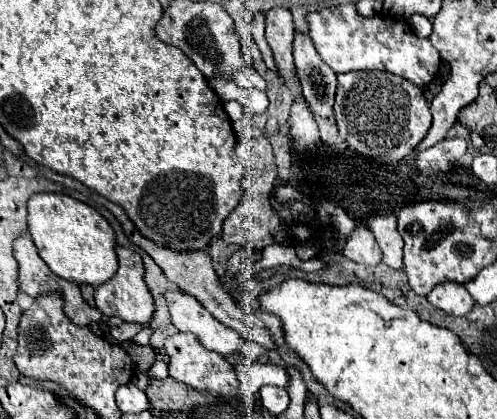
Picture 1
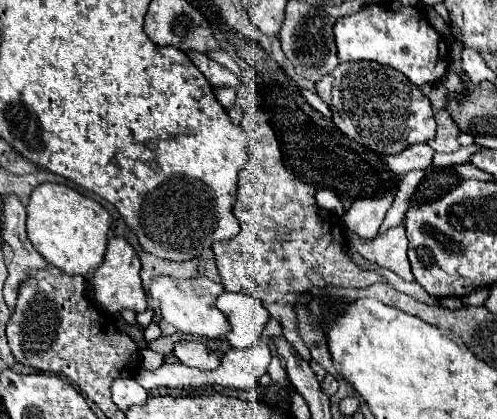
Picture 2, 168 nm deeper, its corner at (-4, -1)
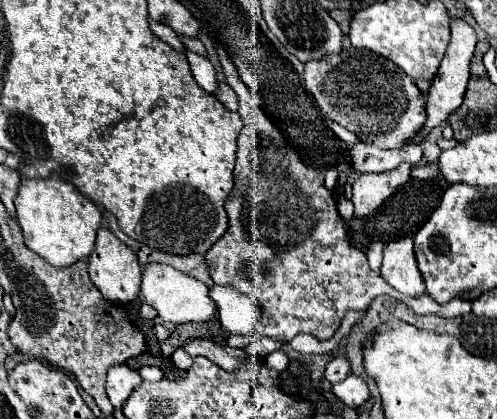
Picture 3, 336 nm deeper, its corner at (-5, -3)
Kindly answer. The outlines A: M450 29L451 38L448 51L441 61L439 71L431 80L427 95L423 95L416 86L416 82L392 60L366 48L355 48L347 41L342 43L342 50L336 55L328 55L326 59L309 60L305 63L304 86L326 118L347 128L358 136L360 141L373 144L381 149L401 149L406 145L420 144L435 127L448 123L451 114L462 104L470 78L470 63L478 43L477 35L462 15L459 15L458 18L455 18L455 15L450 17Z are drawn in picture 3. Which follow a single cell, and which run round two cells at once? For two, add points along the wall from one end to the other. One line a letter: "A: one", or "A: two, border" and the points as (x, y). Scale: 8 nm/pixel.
A: two, border (425, 95), (424, 124), (415, 136), (407, 142), (408, 144)

